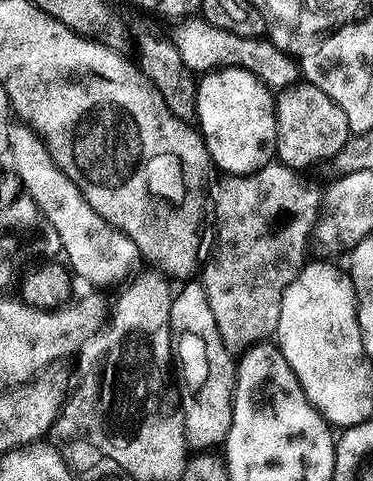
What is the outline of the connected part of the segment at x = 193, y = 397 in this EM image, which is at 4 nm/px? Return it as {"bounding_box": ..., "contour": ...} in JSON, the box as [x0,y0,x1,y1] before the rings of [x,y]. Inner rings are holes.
{"bounding_box":[170,283,236,451],"contour":[[[200,283],[183,285],[186,286],[179,293],[177,290],[173,294],[174,302],[170,308],[170,335],[172,353],[176,358],[176,377],[180,382],[182,422],[186,428],[187,446],[194,451],[210,451],[215,448],[213,445],[221,446],[225,442],[228,431],[232,427],[236,361],[231,350],[226,348],[224,339],[220,339],[220,331],[216,327],[216,318],[212,316],[212,307],[208,307],[206,289]]]}

